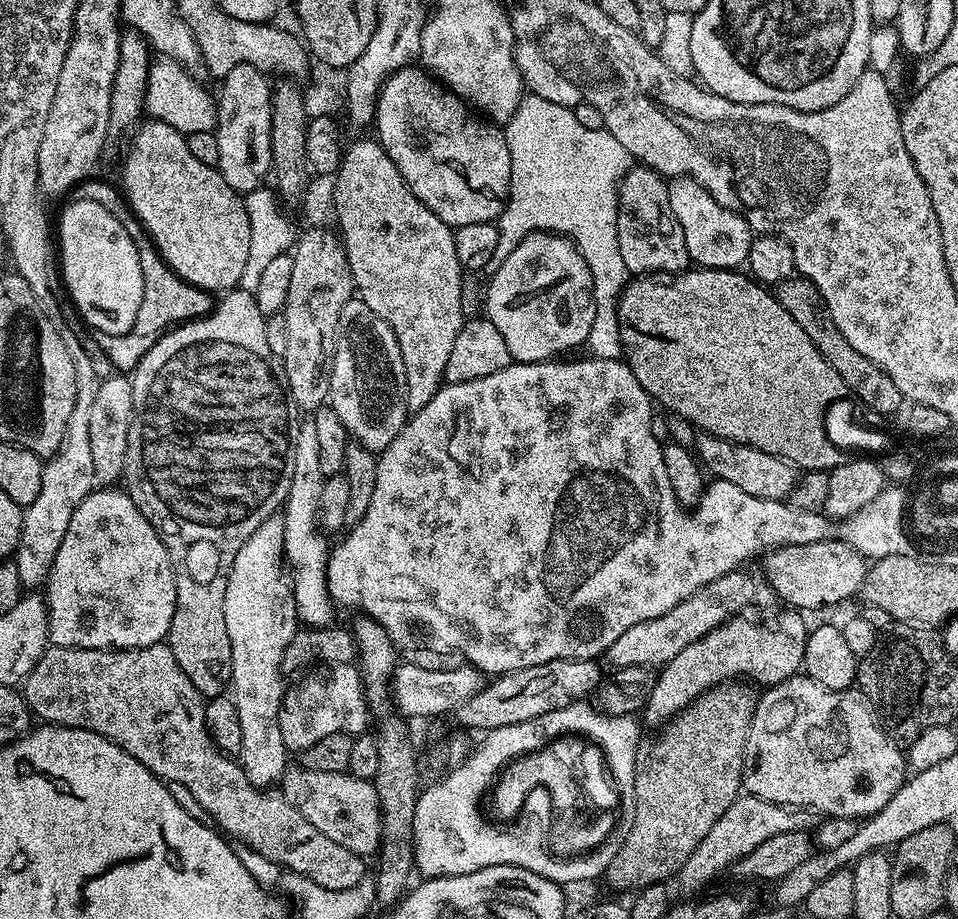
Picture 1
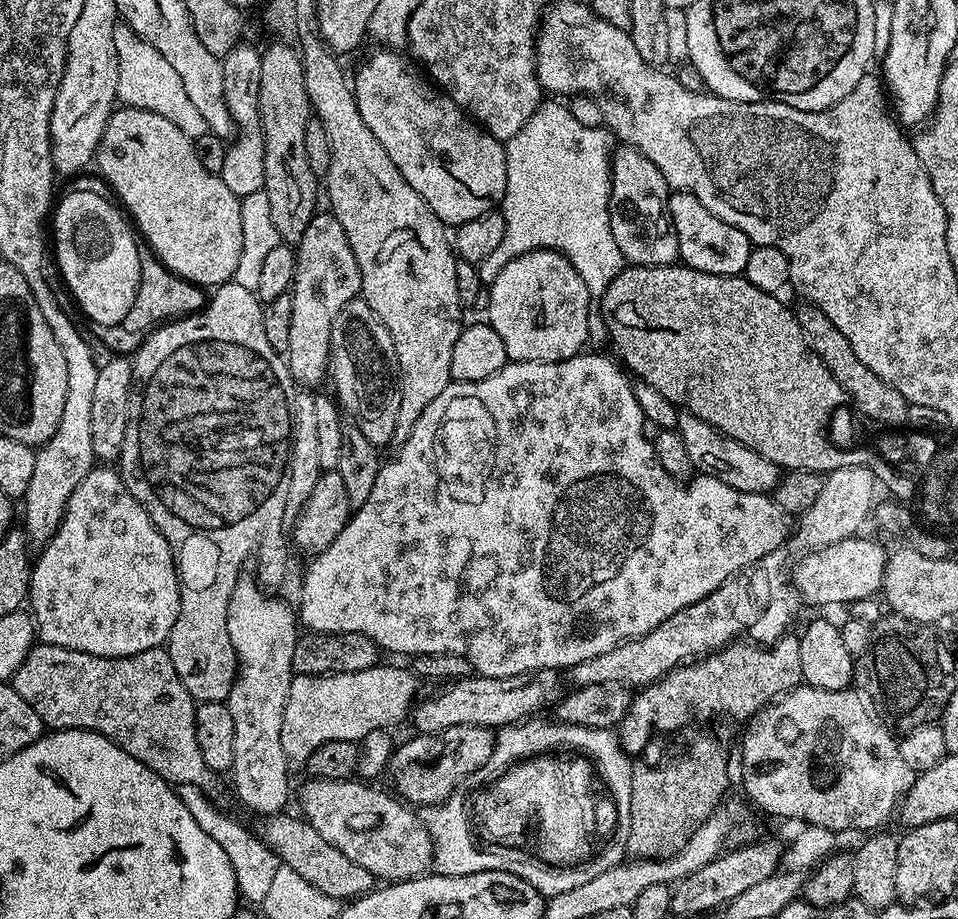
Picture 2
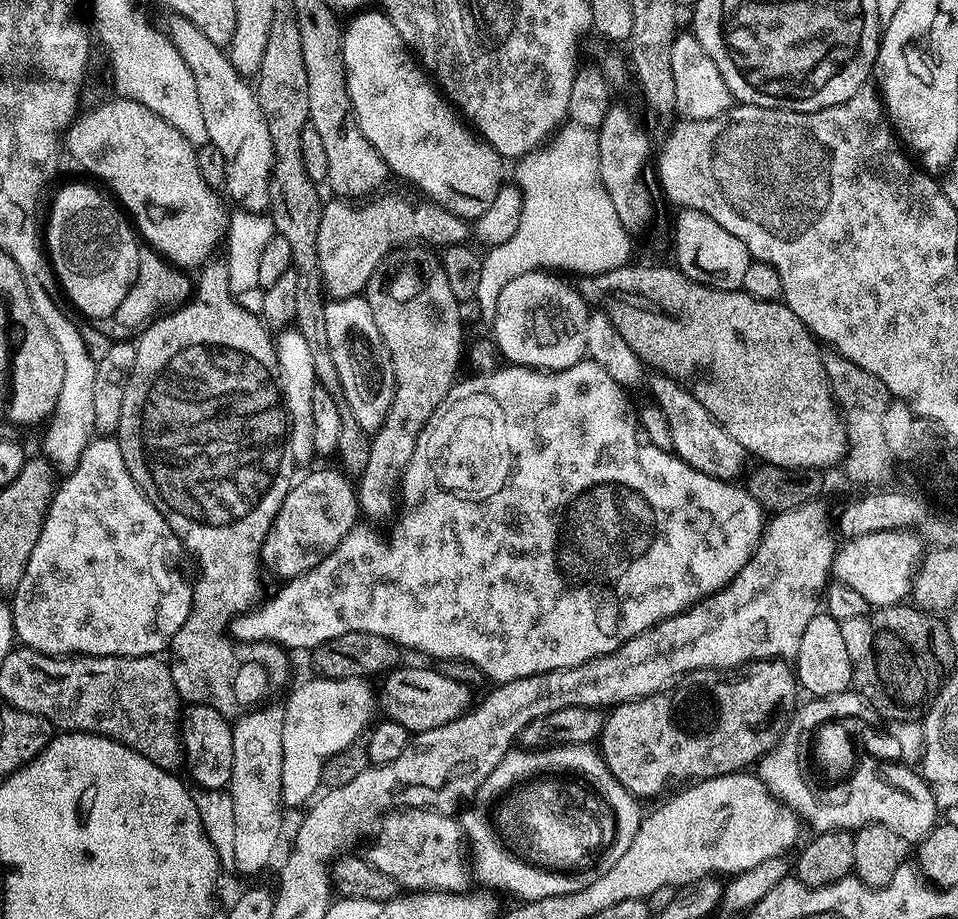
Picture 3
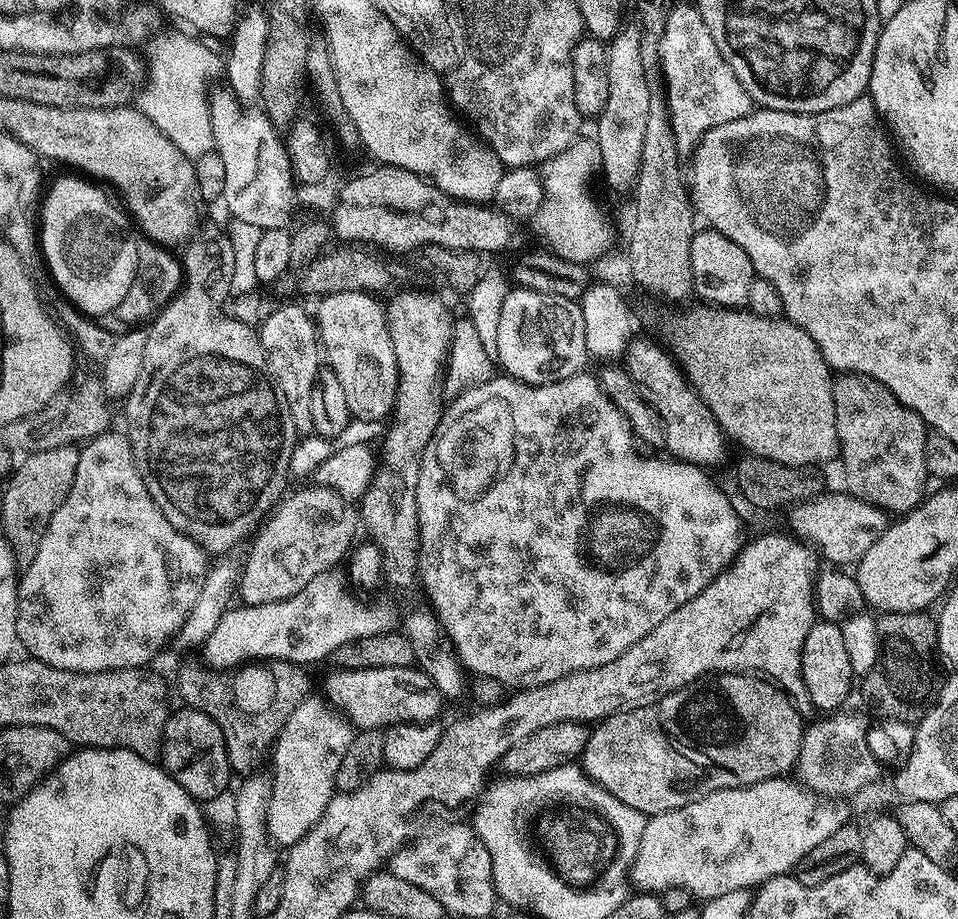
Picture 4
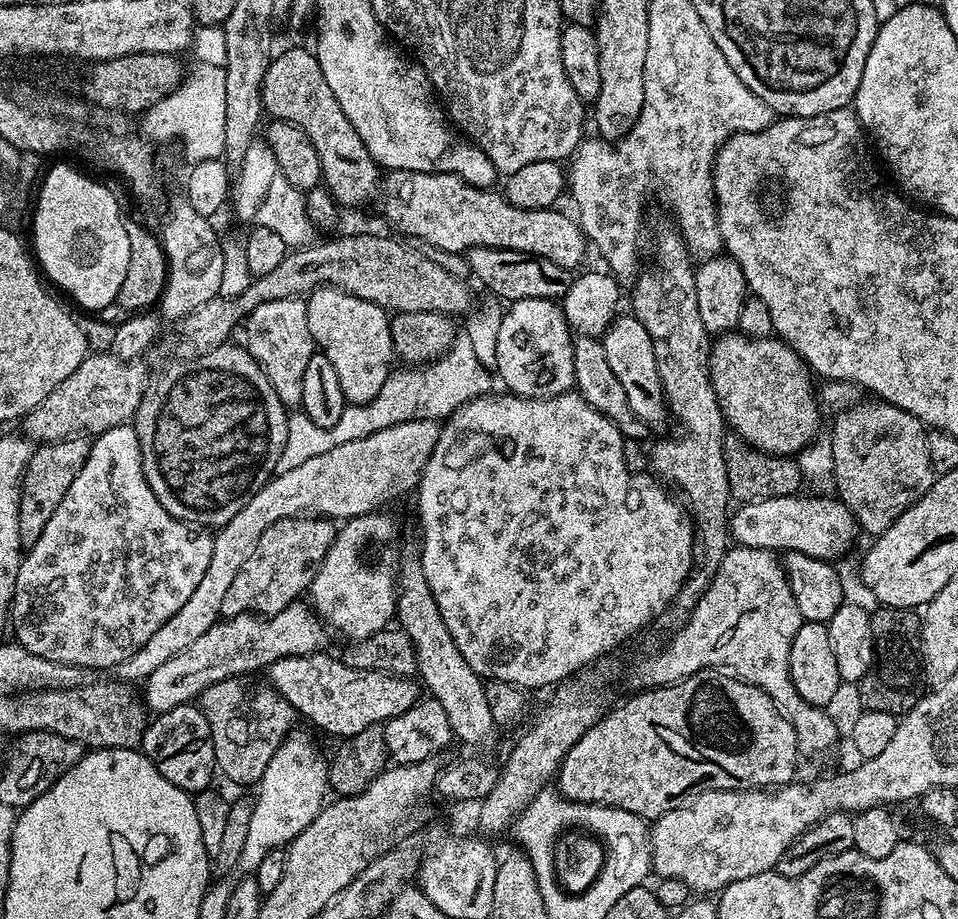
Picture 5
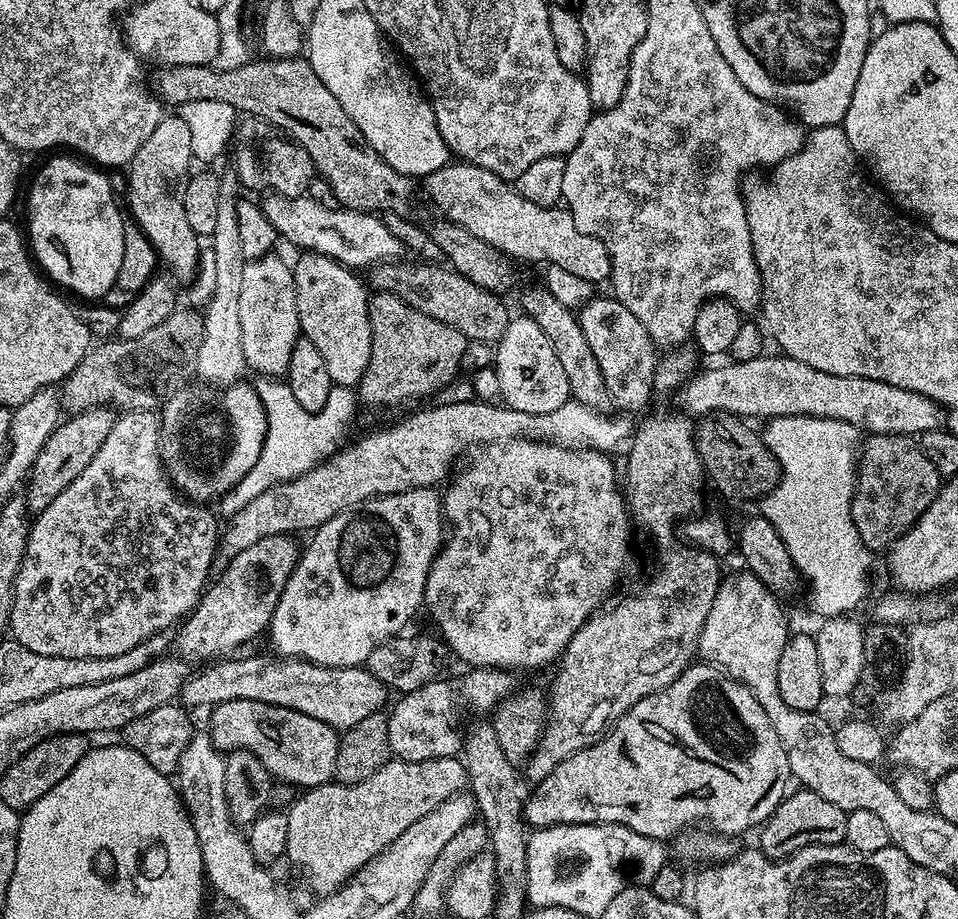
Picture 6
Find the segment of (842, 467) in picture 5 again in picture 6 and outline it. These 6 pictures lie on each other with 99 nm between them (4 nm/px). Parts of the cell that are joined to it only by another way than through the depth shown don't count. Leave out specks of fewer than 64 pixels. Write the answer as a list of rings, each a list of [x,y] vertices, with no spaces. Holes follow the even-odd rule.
[[[869,435],[858,452],[856,491],[852,498],[852,517],[858,530],[858,538],[862,538],[862,542],[870,550],[891,548],[892,543],[908,531],[912,523],[926,511],[930,502],[934,502],[934,498],[940,492],[941,483],[940,472],[934,470],[930,458],[922,454],[919,443],[913,437]]]

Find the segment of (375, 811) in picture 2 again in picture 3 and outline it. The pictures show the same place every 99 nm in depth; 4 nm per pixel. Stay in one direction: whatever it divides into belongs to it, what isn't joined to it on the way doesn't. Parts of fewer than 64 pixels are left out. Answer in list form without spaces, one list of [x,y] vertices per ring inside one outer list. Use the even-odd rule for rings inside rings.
[[[427,808],[389,811],[383,817],[384,832],[377,834],[376,841],[366,851],[366,859],[375,868],[382,870],[382,874],[390,874],[390,878],[394,878],[401,889],[463,892],[469,887],[468,880],[470,882],[466,840],[462,835],[461,825],[452,819],[451,815]]]

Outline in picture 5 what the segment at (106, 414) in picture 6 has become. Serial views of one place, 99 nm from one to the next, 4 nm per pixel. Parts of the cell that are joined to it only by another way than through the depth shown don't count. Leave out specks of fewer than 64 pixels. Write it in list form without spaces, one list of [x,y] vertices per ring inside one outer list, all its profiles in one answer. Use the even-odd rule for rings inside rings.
[[[71,436],[68,440],[39,445],[33,451],[24,471],[24,480],[20,483],[18,534],[21,545],[30,546],[42,538],[42,530],[46,530],[46,522],[50,522],[50,514],[54,514],[54,510],[58,510],[58,502],[66,498],[70,482],[78,478],[78,470],[82,470],[91,449],[91,443],[84,436]]]

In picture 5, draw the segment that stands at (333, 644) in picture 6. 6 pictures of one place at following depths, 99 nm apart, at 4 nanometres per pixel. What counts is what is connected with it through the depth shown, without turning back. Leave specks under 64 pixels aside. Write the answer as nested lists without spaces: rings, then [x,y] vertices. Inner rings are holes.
[[[384,510],[368,512],[365,516],[343,521],[337,527],[330,550],[312,573],[310,604],[316,615],[331,631],[333,628],[334,631],[341,632],[348,642],[370,638],[370,634],[389,627],[396,615],[396,573],[401,555],[400,532],[396,529],[396,520],[387,516]]]

